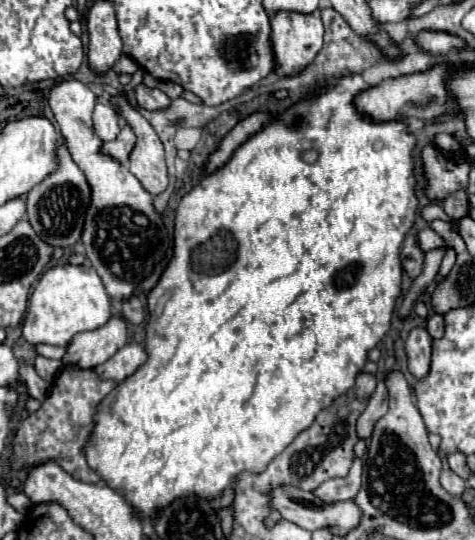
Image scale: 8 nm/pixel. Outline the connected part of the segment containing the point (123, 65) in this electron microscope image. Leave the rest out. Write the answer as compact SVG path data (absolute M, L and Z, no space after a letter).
M122 55L122 57L118 59L118 63L114 65L114 71L116 71L116 73L130 73L130 75L132 75L136 69L138 69L138 63L136 63L134 59L130 59L128 55Z

